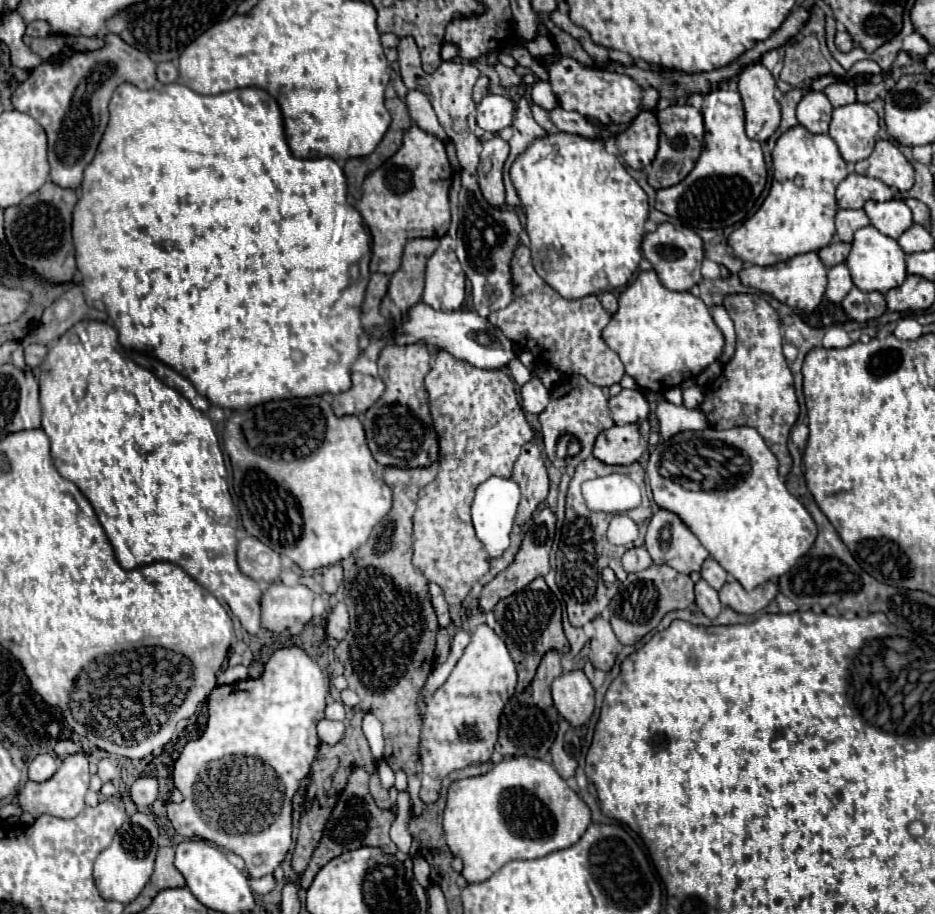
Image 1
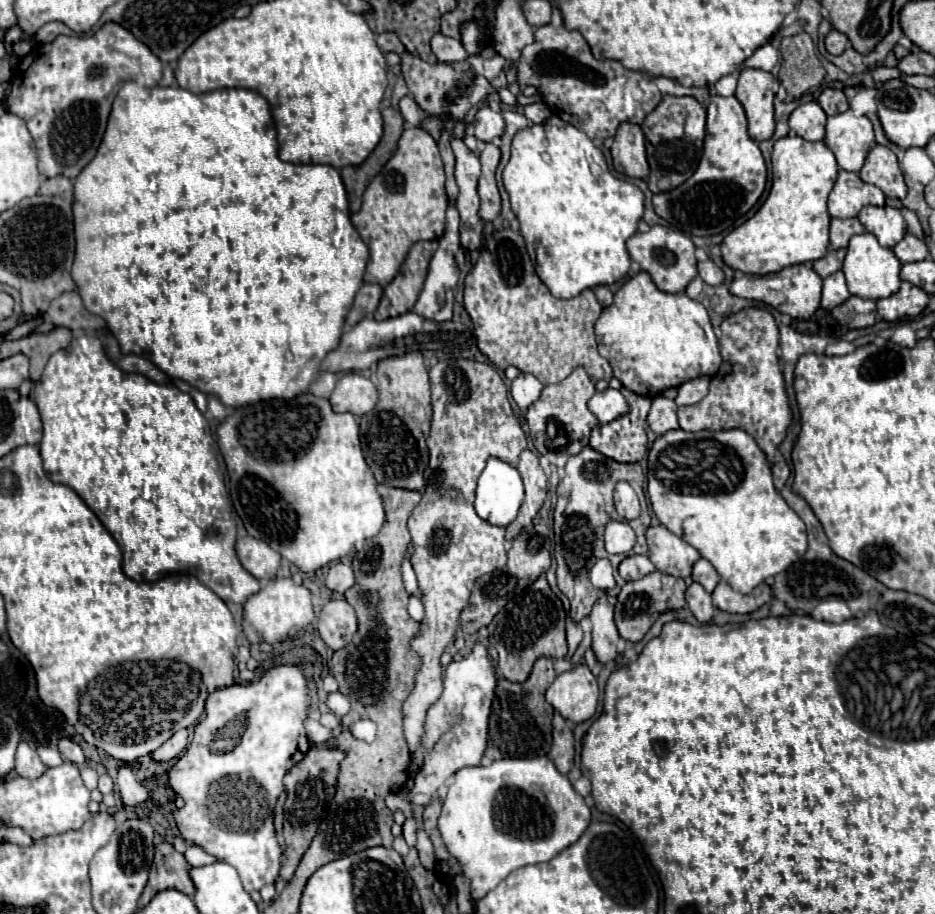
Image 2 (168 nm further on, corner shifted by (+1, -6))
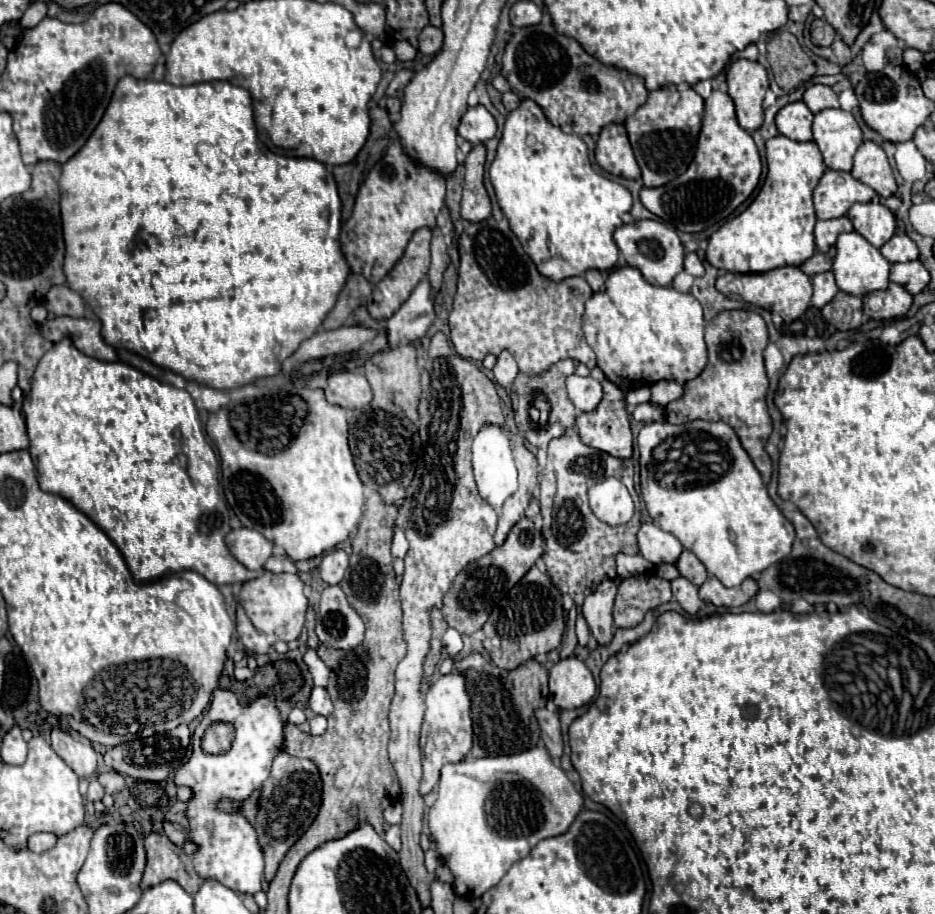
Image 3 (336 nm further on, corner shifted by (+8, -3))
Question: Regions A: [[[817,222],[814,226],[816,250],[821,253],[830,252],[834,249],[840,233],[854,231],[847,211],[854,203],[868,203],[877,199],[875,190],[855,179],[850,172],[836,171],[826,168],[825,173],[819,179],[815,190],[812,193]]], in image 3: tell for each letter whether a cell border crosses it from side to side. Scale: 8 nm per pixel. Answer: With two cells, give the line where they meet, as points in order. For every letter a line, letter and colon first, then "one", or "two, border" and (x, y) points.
A: two, border (845, 216), (828, 219), (819, 218), (817, 220)

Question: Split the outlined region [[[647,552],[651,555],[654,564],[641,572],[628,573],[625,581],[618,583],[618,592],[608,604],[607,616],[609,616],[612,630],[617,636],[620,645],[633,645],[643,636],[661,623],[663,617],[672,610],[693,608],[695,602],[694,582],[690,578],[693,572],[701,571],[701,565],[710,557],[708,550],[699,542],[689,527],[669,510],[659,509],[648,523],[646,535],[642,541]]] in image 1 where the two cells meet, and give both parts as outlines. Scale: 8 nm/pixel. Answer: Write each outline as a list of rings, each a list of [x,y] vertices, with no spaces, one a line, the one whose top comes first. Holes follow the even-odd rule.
[[[659,509],[648,523],[646,535],[642,541],[655,564],[667,565],[681,574],[690,575],[701,571],[701,565],[710,557],[708,550],[699,542],[689,527],[669,510]]]
[[[654,563],[641,572],[628,573],[625,581],[618,583],[618,592],[608,604],[606,614],[620,645],[633,645],[656,628],[665,614],[693,608],[694,602],[694,582],[688,574]]]

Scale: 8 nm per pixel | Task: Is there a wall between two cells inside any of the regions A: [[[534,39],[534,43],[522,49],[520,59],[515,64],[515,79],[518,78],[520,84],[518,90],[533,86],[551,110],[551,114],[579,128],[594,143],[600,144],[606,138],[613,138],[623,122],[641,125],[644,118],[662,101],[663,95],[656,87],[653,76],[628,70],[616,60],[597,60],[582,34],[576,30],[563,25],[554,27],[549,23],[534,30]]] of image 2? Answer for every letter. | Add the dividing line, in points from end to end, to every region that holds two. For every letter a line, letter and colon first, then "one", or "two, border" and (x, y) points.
A: one

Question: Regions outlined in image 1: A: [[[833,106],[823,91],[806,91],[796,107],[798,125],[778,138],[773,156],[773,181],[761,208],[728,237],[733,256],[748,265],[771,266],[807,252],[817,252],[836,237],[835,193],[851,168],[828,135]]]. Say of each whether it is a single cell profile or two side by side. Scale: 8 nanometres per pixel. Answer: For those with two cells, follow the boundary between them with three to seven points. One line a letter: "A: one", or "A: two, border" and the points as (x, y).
A: two, border (798, 125), (803, 125), (813, 133), (827, 134)

